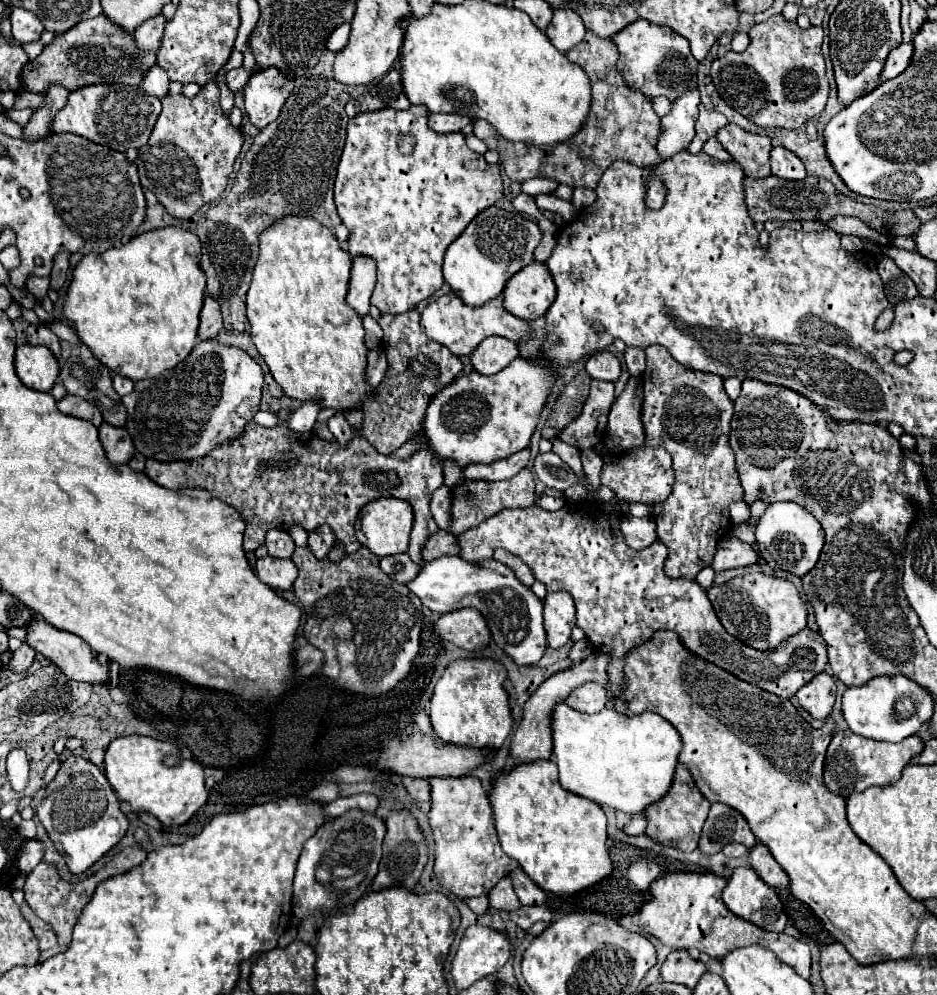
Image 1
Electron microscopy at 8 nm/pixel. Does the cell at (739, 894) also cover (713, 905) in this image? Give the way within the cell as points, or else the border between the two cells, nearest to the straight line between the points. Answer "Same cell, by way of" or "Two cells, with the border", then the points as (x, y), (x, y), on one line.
Two cells, with the border (727, 880), (726, 886), (722, 891), (722, 899), (733, 914), (765, 930), (783, 933)

